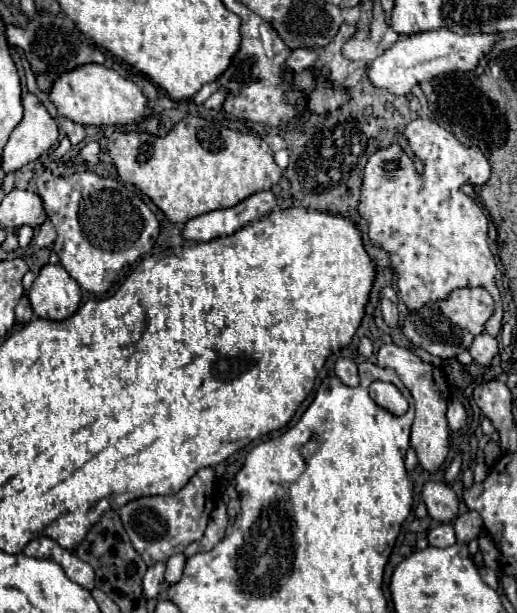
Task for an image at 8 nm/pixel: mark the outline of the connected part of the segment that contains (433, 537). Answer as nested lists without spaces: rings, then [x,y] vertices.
[[[442,523],[442,525],[434,525],[430,531],[428,531],[428,543],[432,547],[450,547],[456,543],[456,537],[454,537],[454,527],[452,523]]]

